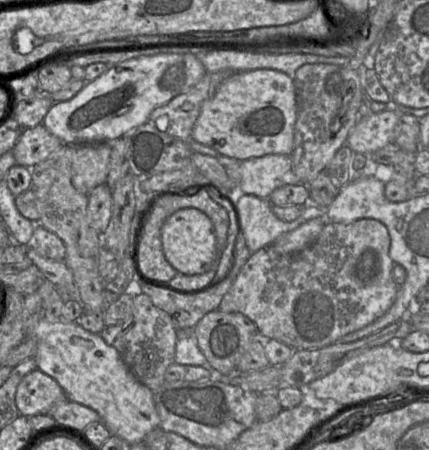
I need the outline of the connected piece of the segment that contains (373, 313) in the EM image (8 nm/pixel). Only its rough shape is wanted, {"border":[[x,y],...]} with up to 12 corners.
{"border":[[378,220],[251,253],[217,310],[293,350],[381,317],[400,286]]}

